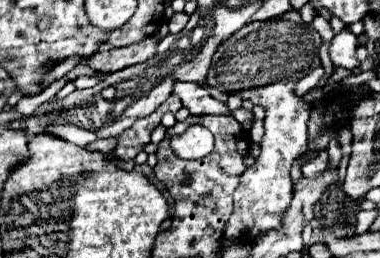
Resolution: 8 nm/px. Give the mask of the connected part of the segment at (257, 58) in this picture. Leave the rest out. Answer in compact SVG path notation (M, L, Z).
M268 19L246 23L240 29L240 35L230 37L228 43L228 57L224 55L216 65L210 67L208 83L220 93L238 93L242 99L266 107L266 133L260 139L260 155L256 157L254 165L246 167L242 173L240 185L234 191L234 213L224 227L224 237L240 239L258 237L260 233L278 227L286 207L290 205L290 195L294 191L290 167L298 155L308 151L308 119L312 111L312 103L296 97L292 89L306 73L320 65L318 47L322 39L312 25L308 33L306 23Z

